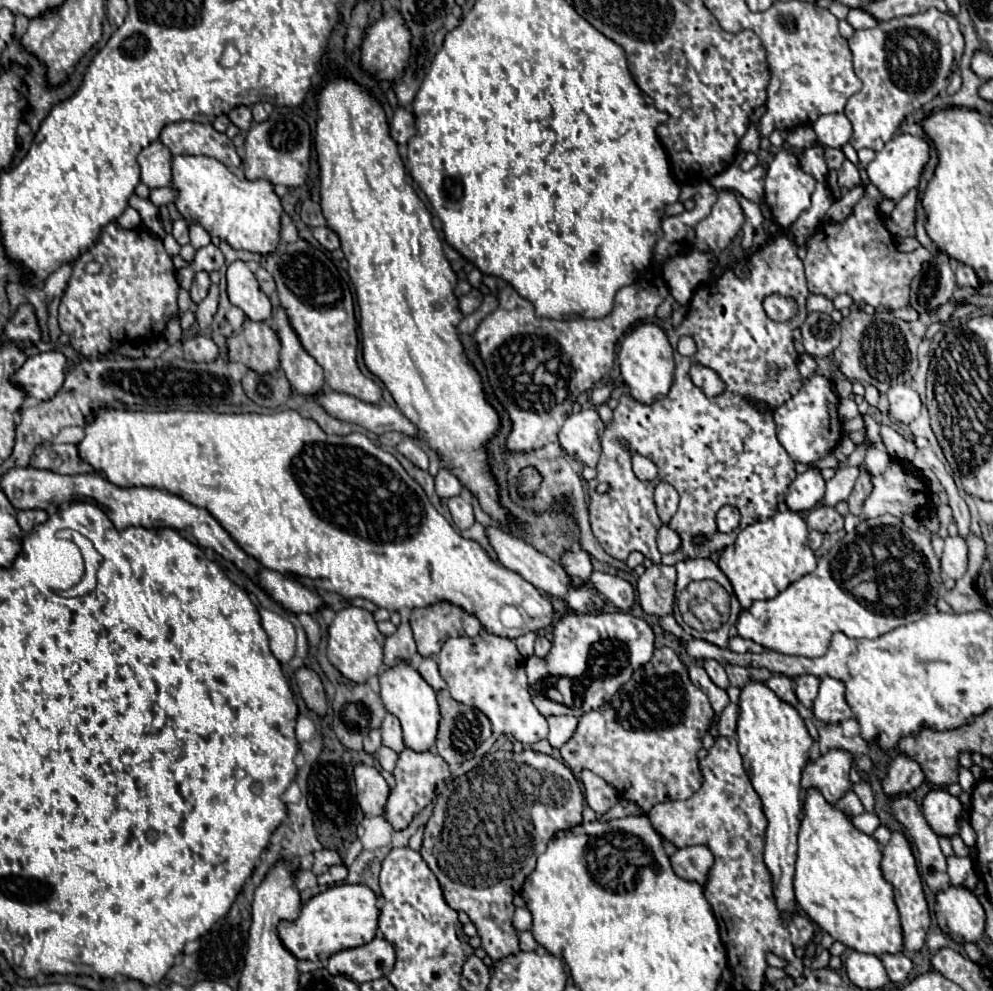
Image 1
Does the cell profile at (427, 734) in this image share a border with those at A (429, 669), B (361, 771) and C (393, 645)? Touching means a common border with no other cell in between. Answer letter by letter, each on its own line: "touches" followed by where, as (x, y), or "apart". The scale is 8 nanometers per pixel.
A: touches (426, 680)
B: apart
C: touches (398, 660)

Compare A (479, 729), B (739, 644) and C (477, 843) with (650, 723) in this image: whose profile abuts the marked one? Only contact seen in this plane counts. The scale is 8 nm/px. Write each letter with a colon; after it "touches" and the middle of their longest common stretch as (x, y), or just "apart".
A: apart
B: apart
C: touches (567, 765)

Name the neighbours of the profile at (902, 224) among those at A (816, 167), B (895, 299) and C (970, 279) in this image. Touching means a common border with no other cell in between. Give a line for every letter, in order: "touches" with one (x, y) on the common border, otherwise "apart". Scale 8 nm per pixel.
A: apart
B: touches (888, 230)
C: apart

